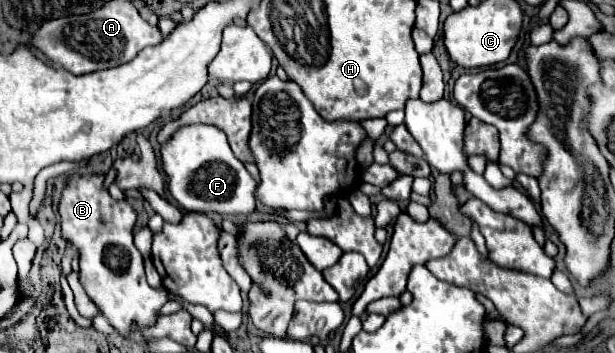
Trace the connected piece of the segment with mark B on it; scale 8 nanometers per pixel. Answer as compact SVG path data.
M101 174L67 176L59 200L61 238L77 248L79 280L87 296L97 304L99 312L113 324L119 334L129 336L131 322L137 322L137 330L155 322L155 312L167 302L167 290L149 288L141 252L133 244L137 212L129 202L111 198L103 180L105 176Z

